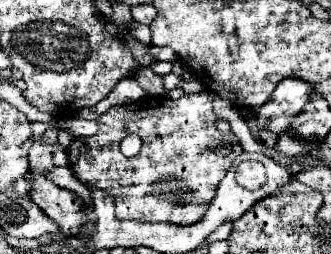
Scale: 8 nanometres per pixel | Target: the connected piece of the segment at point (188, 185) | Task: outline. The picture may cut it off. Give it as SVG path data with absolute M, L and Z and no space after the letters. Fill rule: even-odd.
M202 91L180 99L144 97L102 113L96 135L74 137L68 145L68 167L78 181L98 187L114 199L118 219L192 225L204 215L218 183L242 153L238 143L232 143L228 153L210 149L208 143L214 139L222 139L222 133L216 129L210 93ZM130 133L142 135L142 151L132 159L120 155L120 141Z

